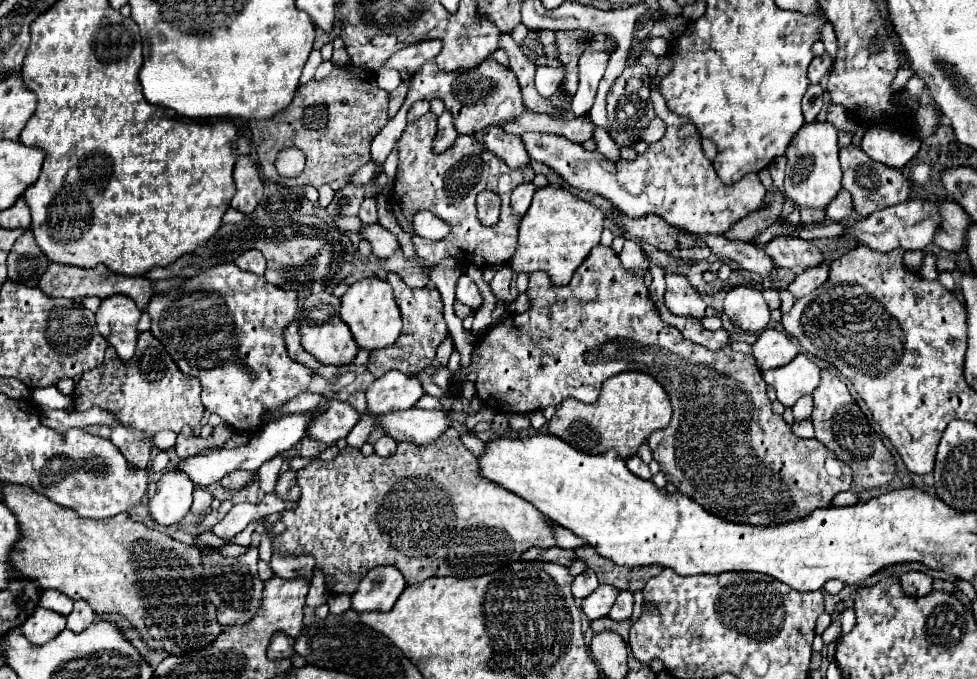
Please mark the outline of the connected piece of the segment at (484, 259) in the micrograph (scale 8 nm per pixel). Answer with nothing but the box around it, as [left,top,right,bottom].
[382,112,534,288]

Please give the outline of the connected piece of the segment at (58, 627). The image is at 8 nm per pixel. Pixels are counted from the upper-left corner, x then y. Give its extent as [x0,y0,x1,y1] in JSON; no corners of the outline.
[20,606,66,644]

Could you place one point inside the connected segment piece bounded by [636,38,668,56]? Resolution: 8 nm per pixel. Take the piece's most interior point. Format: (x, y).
(658, 45)

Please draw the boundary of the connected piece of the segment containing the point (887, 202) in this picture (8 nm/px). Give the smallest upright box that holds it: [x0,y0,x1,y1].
[840,146,912,216]

